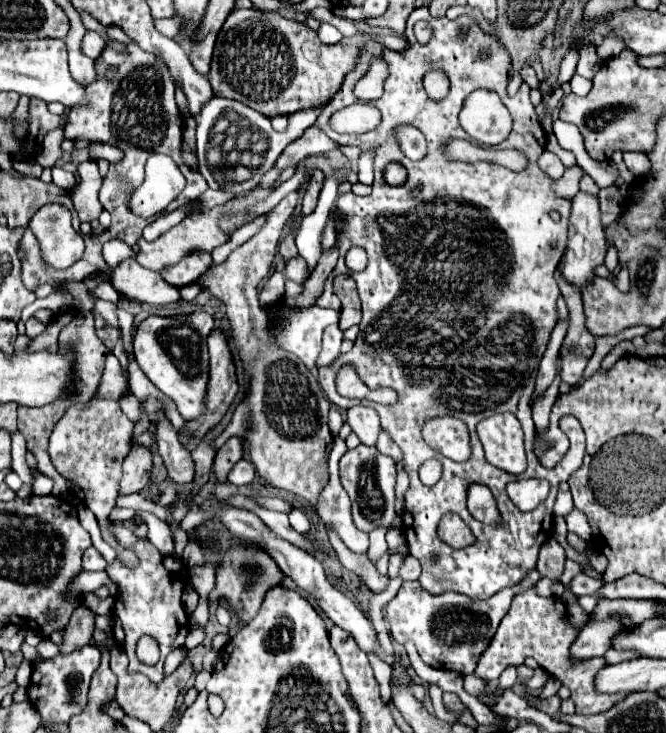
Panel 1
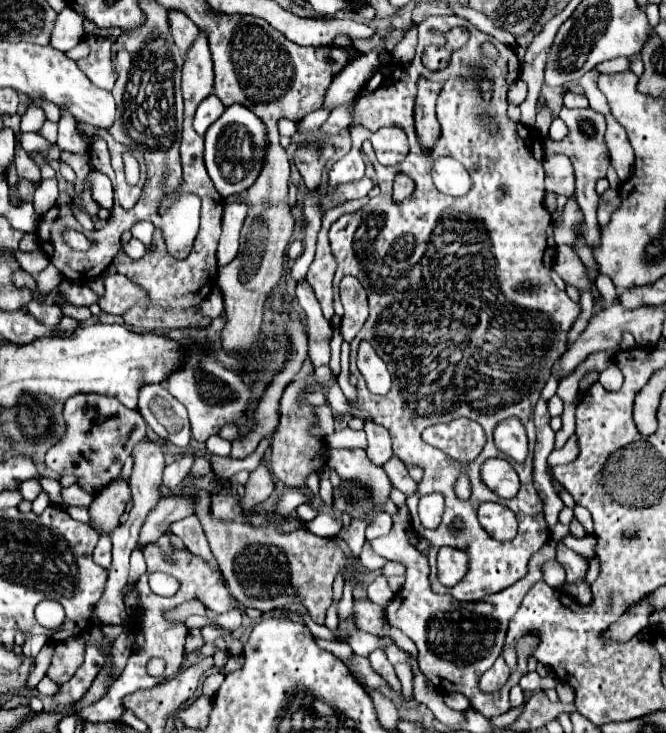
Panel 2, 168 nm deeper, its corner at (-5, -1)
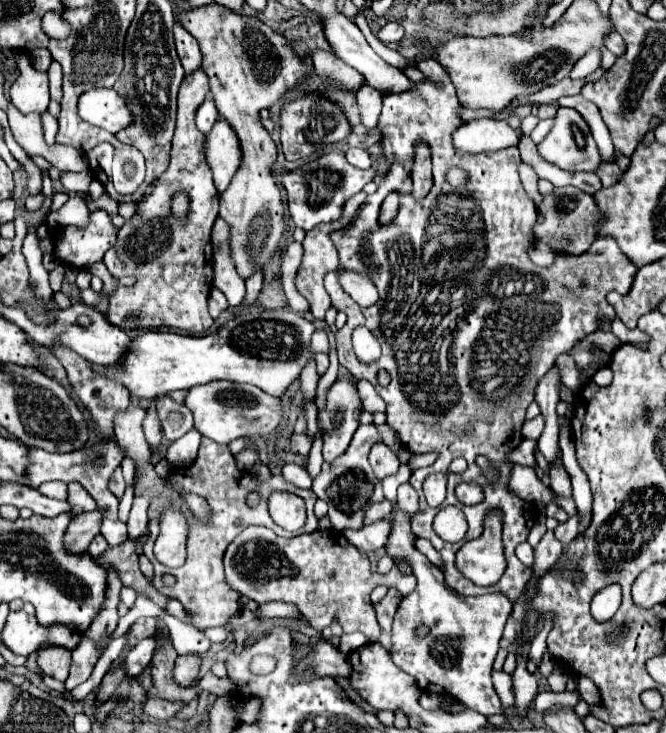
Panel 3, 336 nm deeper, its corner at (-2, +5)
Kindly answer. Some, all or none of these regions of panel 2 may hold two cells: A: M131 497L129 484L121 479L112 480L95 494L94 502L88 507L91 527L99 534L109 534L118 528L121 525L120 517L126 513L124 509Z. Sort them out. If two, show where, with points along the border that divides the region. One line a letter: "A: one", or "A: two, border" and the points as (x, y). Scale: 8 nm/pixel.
A: one

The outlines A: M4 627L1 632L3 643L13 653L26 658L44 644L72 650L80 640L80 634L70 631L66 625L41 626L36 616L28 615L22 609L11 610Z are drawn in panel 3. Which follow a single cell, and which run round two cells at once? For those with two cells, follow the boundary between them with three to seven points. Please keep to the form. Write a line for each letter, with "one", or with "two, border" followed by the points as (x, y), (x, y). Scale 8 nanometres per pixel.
A: one

